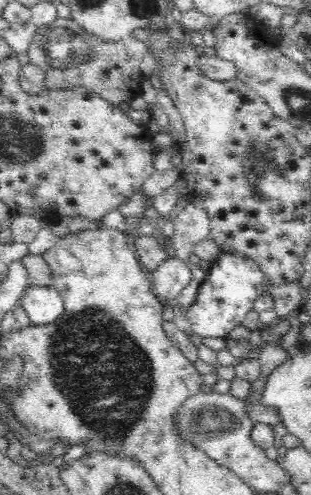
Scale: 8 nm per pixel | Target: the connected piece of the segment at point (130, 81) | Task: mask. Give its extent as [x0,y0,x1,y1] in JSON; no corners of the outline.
[28,17,147,104]

